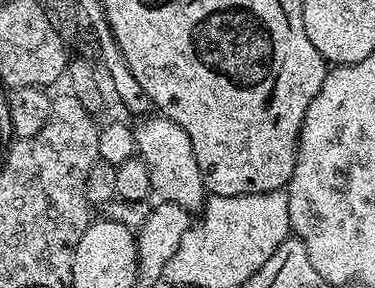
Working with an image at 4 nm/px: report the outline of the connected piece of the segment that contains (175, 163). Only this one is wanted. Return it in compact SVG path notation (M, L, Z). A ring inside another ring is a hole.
M161 114L143 117L134 131L135 149L148 166L150 188L163 203L176 204L194 214L205 207L208 193L192 150L191 139L182 127Z

